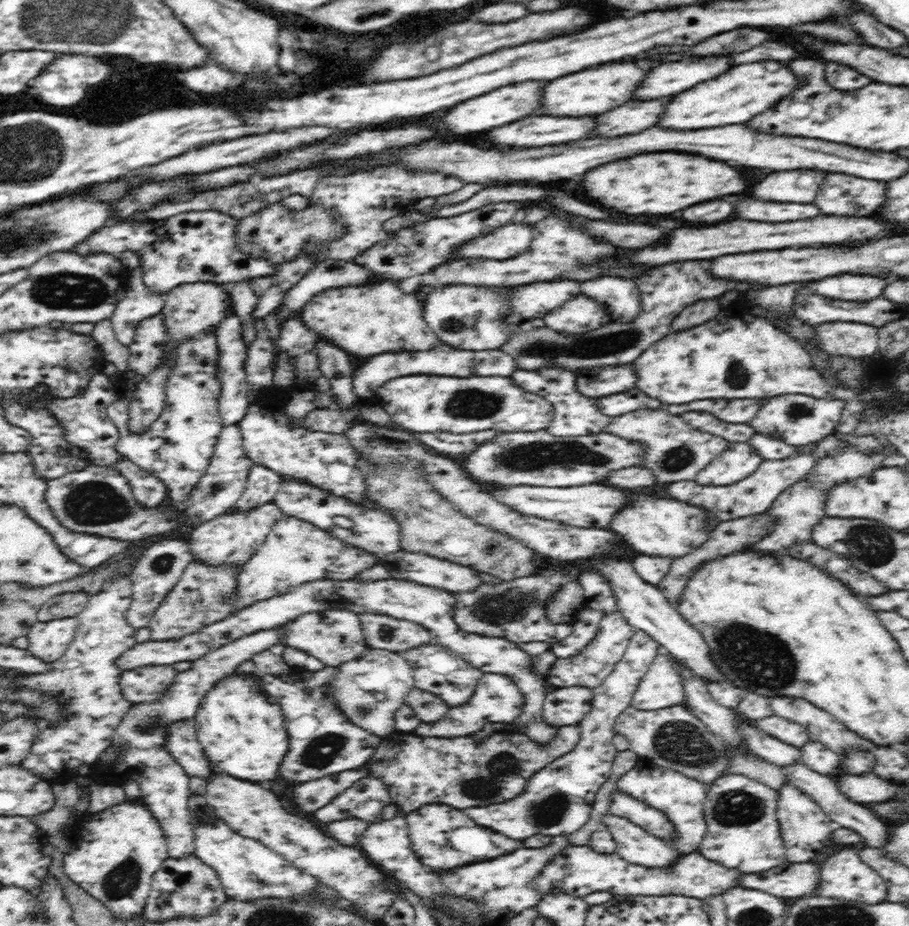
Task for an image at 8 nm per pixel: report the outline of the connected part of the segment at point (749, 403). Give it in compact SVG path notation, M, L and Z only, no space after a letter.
M763 399L740 400L696 400L690 404L690 410L694 406L694 412L708 412L724 422L732 424L746 424L758 413Z

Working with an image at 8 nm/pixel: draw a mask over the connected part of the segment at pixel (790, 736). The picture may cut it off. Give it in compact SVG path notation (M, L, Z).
M767 716L753 723L770 736L786 742L786 744L792 744L798 749L810 740L809 732L806 732L800 724L794 724L794 722L780 716Z

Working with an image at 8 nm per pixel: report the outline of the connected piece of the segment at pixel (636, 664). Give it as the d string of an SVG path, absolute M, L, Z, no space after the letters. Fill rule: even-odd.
M644 632L632 635L624 656L614 670L602 685L592 689L592 708L578 724L580 740L574 750L535 772L521 795L505 803L466 808L462 812L466 812L466 816L470 816L476 824L492 828L514 840L526 840L534 834L568 836L580 830L588 822L596 792L610 776L612 763L618 754L612 743L614 722L628 708L642 678L661 651L660 644L652 636Z

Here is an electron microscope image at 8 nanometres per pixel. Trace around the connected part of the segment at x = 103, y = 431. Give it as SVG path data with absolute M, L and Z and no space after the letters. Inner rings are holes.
M103 372L94 374L88 382L86 390L80 396L72 398L47 398L49 388L44 384L20 394L20 401L24 405L44 405L50 416L54 416L60 425L64 428L64 438L74 447L84 451L87 458L93 464L98 466L112 466L122 458L122 455L116 451L116 442L119 438L119 430L108 419L106 409L109 404L116 400L114 383L110 377Z

